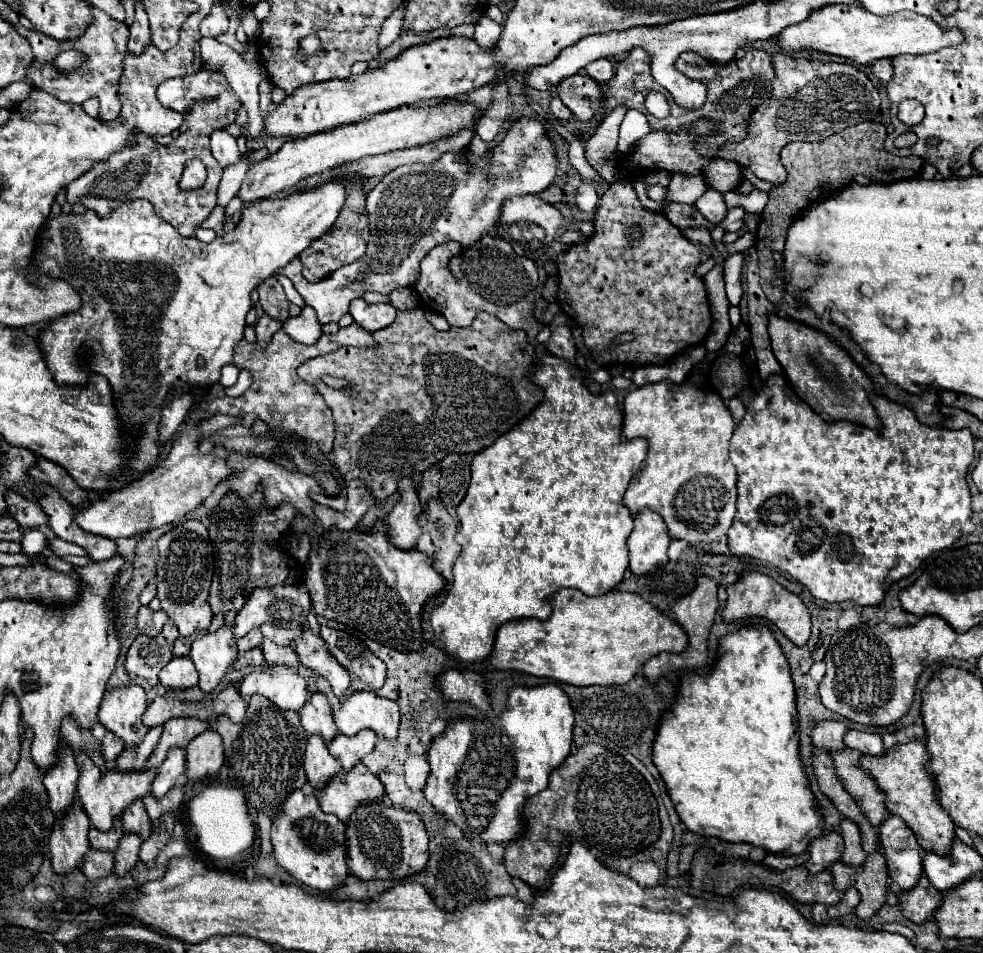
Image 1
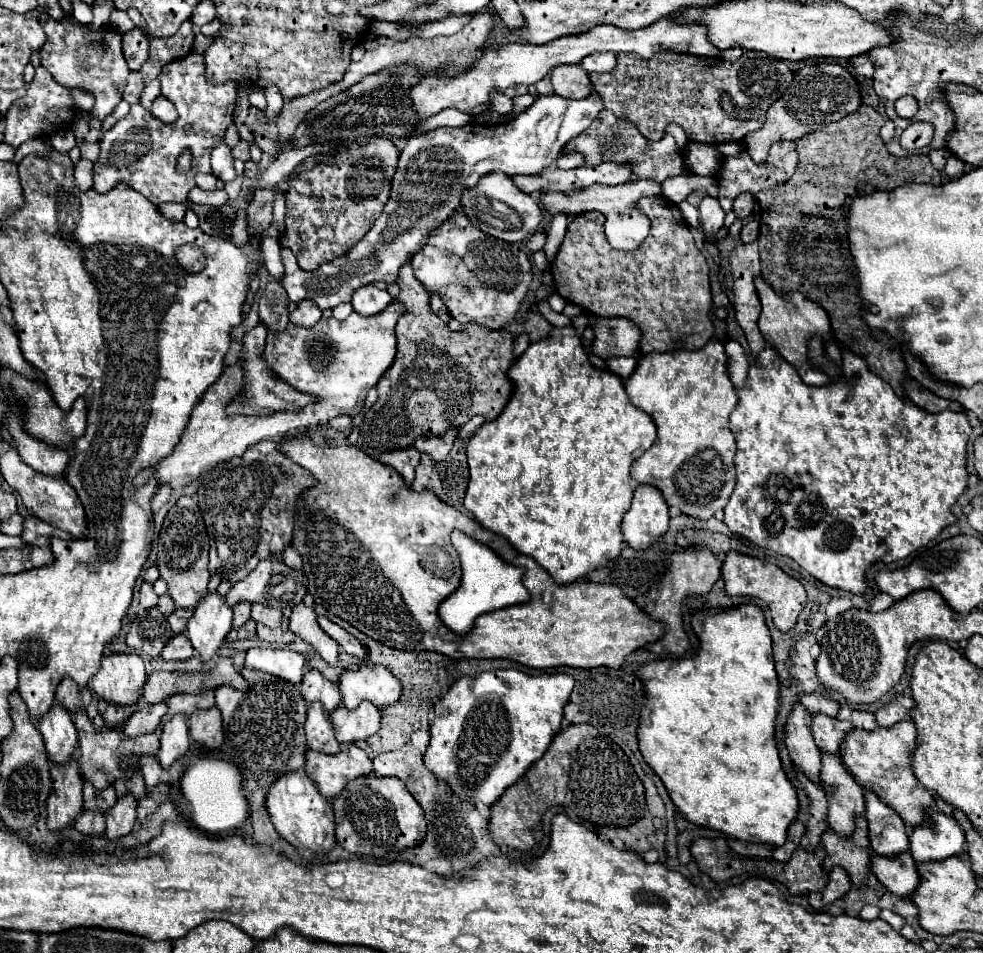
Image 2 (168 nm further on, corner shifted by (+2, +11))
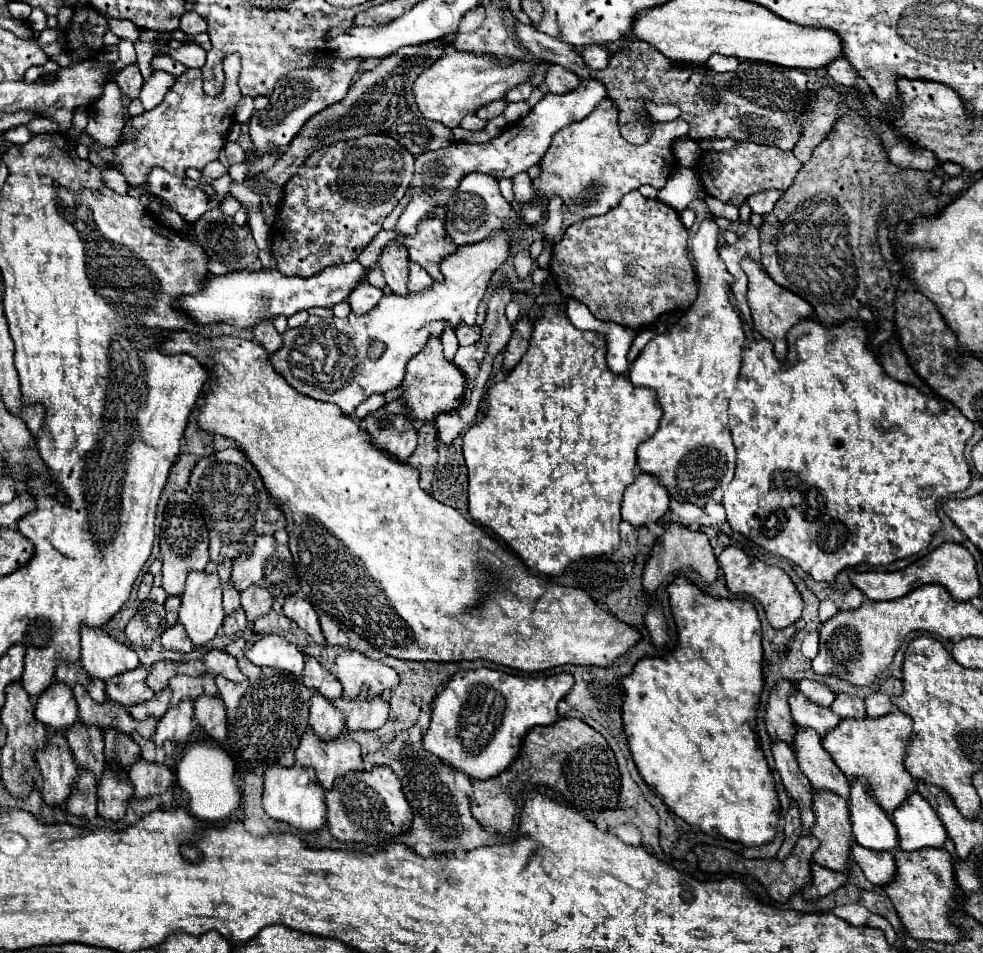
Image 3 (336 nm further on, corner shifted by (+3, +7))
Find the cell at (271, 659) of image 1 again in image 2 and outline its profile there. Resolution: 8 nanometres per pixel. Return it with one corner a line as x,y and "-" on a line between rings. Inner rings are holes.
257,625
257,635
265,641
265,643
271,643
271,645
277,645
277,647
287,647
293,639
295,639
295,635
291,633
291,631
283,631
281,627
275,627
275,629
271,629
271,627
265,627
265,625

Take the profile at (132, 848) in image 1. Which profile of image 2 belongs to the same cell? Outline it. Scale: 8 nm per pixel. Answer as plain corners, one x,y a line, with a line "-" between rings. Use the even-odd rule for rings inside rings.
125,795
121,799
117,799
117,803
105,811
105,823
107,823
107,837
109,839
119,839
123,835
127,835
135,821
137,821
137,811
135,811
135,797
133,795

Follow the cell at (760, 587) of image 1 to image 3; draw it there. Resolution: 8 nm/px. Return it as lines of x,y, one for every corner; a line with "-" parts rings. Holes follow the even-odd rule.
726,547
718,555
718,563
720,563
722,575
726,579
728,591
734,595
750,595
750,597
758,599
762,603
762,607
766,609
768,623
774,629
784,629
784,627
792,625
794,621
798,621
798,617
802,615
802,595
796,589
796,585
792,583
792,579
780,567
768,567
766,563
762,563
754,557
748,557
738,547

